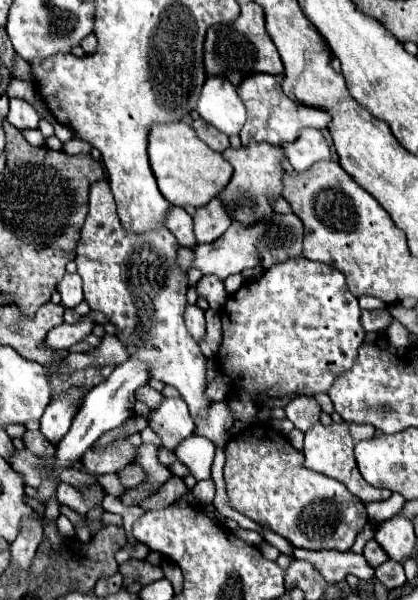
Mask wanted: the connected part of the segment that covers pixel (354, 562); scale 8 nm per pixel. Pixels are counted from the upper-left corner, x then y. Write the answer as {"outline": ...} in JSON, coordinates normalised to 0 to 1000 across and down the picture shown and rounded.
{"outline":[[[708,913],[703,930],[742,937],[785,970],[809,970],[828,957],[842,957],[842,960],[871,963],[871,967],[895,960],[895,950],[880,943],[871,927],[847,923],[847,920],[804,920],[804,917],[751,920],[751,917]]]}

